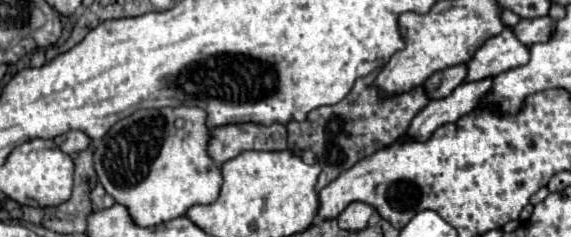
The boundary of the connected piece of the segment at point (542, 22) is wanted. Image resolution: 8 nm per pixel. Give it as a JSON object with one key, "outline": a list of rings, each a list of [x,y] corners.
{"outline":[[[550,16],[542,18],[532,18],[532,20],[520,20],[514,26],[514,32],[518,32],[518,38],[524,44],[536,44],[536,42],[546,42],[554,34],[554,20]]]}

